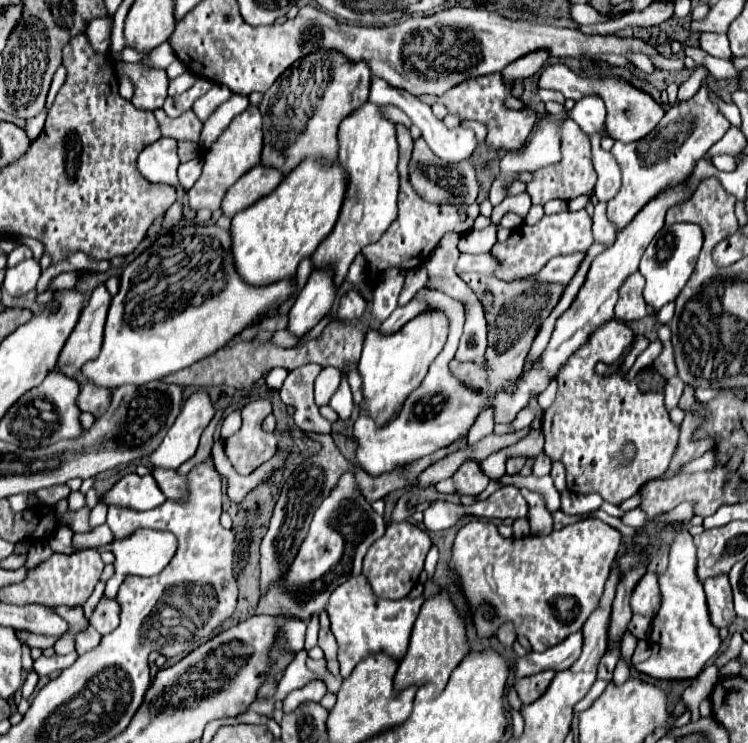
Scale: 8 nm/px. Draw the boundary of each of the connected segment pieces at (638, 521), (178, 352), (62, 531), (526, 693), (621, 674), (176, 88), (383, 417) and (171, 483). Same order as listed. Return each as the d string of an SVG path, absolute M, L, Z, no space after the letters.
M632 508L632 510L628 510L628 512L624 512L624 516L620 518L626 526L632 526L634 530L640 530L644 524L646 524L646 514L642 514L642 510L640 508Z
M190 224L178 226L146 248L134 262L130 262L122 272L120 292L112 298L104 342L98 358L82 366L82 374L88 382L102 388L118 388L124 384L142 386L152 380L166 378L200 358L214 354L230 338L240 334L246 326L254 324L260 316L276 310L294 290L294 280L280 280L266 288L246 286L236 270L230 254L230 234L214 224Z
M58 526L49 538L49 545L55 553L73 554L75 550L71 545L71 529L67 526Z
M544 670L540 674L534 674L534 676L526 676L522 680L516 680L516 692L520 696L520 700L524 704L530 704L534 702L536 698L540 698L544 694L544 690L548 688L548 684L552 682L554 678L554 670Z
M620 658L618 660L618 664L616 664L616 668L614 668L614 682L616 684L622 684L626 678L630 676L630 664L624 660L624 658Z
M184 72L184 74L180 74L178 78L170 80L168 94L170 94L170 96L178 96L178 94L186 92L190 86L194 86L194 82L196 82L196 76L194 76L194 74L190 74L190 72Z
M430 308L428 312L430 314L424 312L416 316L392 336L380 336L376 330L366 332L358 372L362 378L362 396L366 412L378 428L384 428L394 418L402 402L424 380L430 364L444 348L448 336L448 318L438 308Z
M154 468L152 472L154 480L158 482L160 490L164 492L166 498L182 498L186 494L186 478L178 476L176 470L166 470L166 468Z

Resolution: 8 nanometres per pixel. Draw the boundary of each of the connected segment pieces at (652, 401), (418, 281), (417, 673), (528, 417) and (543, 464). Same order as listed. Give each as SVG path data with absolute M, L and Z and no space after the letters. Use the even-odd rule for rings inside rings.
M616 318L598 326L586 340L586 346L576 350L558 372L558 394L554 404L544 412L542 422L542 430L550 434L544 436L544 452L552 460L564 462L568 490L598 492L610 504L620 504L624 498L634 496L644 482L660 478L668 470L680 438L680 426L670 420L664 406L664 388L658 386L642 392L638 376L626 380L622 368L616 366L632 340L632 328ZM598 360L606 362L612 374L598 376L594 368ZM624 442L636 444L636 458L628 466L620 462Z
M418 268L418 270L410 270L406 274L406 282L404 282L404 288L402 288L402 294L400 294L400 300L398 304L406 304L410 298L414 298L414 294L426 284L428 276L426 276L426 268Z
M438 594L422 604L420 616L414 624L410 646L406 656L400 660L398 672L394 676L394 690L400 692L410 686L432 684L436 694L440 694L452 674L452 670L460 664L460 660L468 654L466 630L462 618L456 614L450 598L446 594Z
M520 410L518 412L518 418L510 424L514 430L522 430L522 428L526 428L526 426L530 426L532 424L532 420L534 420L534 414L532 414L532 410Z
M538 454L538 456L536 456L536 460L534 460L532 474L540 478L540 476L546 476L546 474L550 472L550 468L552 468L552 460L550 460L546 454Z

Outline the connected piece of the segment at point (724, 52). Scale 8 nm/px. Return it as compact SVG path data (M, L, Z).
M714 32L702 34L700 36L700 48L704 52L708 52L710 56L716 56L716 58L724 58L724 60L732 58L730 42L728 42L726 34L714 34Z

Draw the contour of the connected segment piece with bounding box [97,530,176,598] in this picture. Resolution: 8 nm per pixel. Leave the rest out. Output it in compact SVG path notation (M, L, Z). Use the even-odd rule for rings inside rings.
M136 530L132 536L124 538L124 540L114 540L112 544L108 544L97 548L102 553L104 551L114 552L116 556L116 572L114 576L108 580L108 586L104 590L104 594L108 594L110 598L116 596L122 580L128 576L128 574L136 574L136 576L154 576L154 574L160 574L168 562L172 560L174 552L176 552L176 536L172 532L158 532L158 530Z

